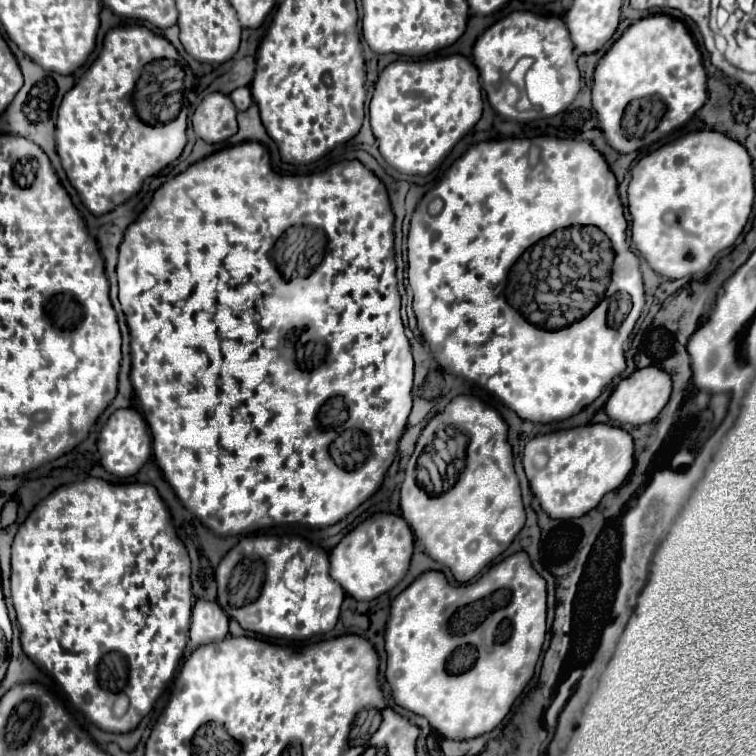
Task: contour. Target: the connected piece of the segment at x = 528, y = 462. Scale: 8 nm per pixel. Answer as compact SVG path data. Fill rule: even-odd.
M609 424L541 434L525 444L523 468L542 510L555 520L579 518L629 476L633 468L633 440L625 430Z

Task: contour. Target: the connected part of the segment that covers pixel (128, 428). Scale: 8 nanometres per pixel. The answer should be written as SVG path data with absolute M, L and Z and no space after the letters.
M121 408L113 412L97 438L97 450L101 454L101 464L109 474L121 478L133 476L151 456L151 436L143 416L135 408Z

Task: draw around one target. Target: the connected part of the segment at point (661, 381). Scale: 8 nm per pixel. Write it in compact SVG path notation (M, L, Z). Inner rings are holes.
M647 366L647 368L635 370L631 376L623 378L615 386L615 390L611 392L611 396L609 396L607 404L605 404L605 412L609 414L611 420L639 426L639 424L651 422L663 410L663 406L669 400L669 394L671 394L671 378L669 378L669 374L663 372L657 366Z

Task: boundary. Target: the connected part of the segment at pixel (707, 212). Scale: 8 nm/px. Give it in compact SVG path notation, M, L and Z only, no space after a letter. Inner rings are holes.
M691 132L643 156L631 168L633 244L661 276L677 280L703 272L721 250L739 238L753 198L753 168L747 150L719 132Z

